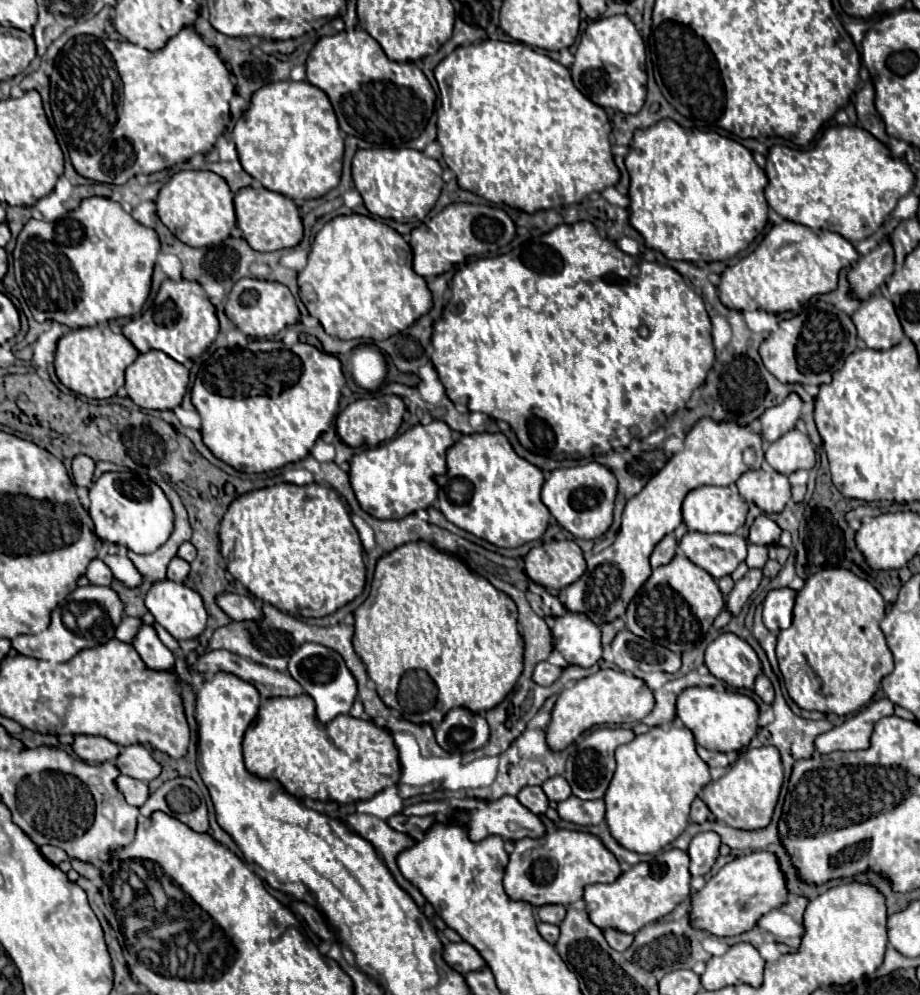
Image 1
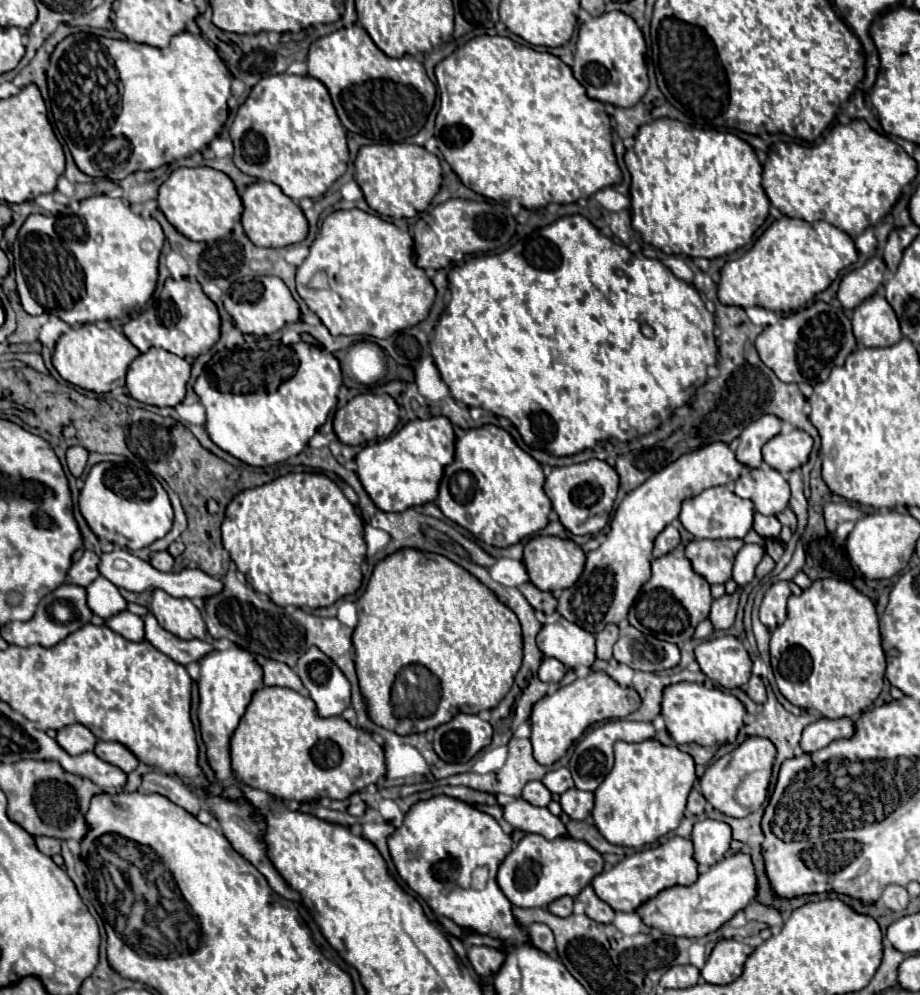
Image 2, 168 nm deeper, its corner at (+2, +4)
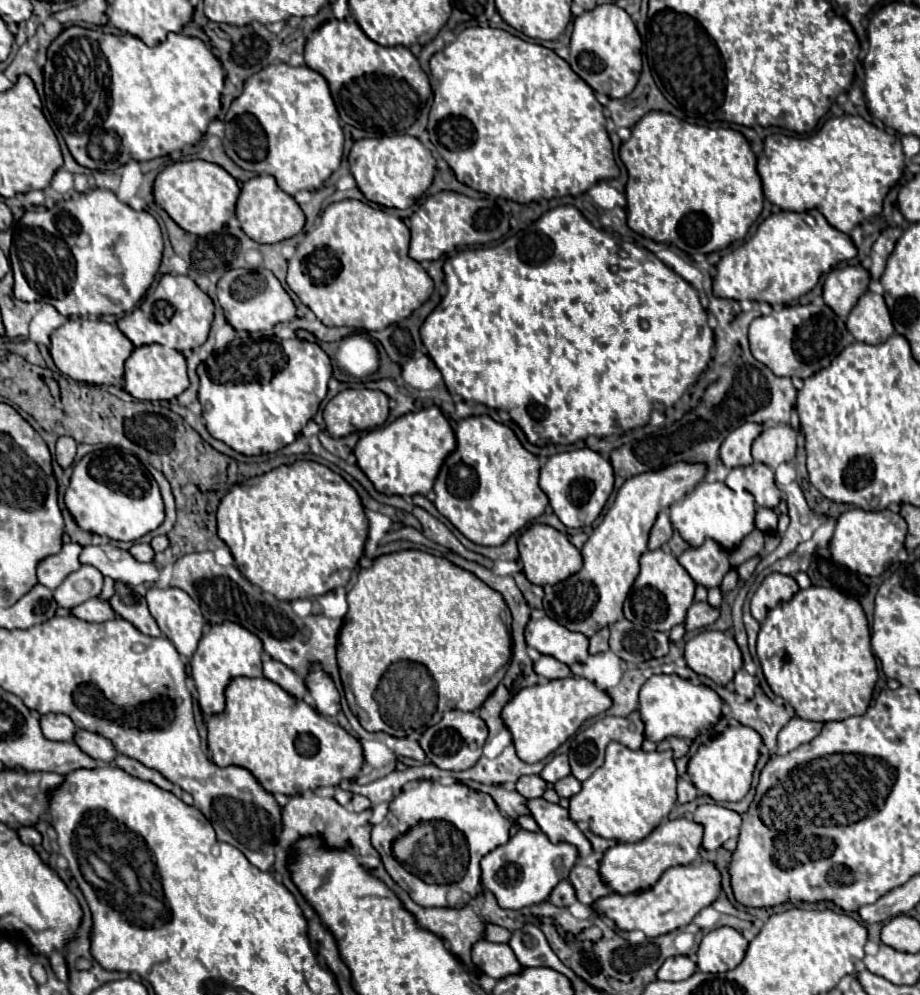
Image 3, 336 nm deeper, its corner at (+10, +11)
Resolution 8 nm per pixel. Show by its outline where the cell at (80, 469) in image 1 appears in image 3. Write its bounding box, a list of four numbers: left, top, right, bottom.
[56,436,76,468]

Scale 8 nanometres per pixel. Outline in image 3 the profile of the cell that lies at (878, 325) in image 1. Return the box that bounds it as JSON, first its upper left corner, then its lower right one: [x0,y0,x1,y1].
[846,292,894,344]

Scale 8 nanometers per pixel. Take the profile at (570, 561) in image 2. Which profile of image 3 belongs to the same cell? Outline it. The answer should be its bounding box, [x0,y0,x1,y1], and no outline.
[518,524,582,586]

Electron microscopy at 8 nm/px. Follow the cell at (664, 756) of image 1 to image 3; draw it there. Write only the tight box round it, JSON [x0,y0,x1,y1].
[568,742,678,842]

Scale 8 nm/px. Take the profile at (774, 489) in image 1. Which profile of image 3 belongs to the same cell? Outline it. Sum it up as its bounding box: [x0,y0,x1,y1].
[726,462,780,508]

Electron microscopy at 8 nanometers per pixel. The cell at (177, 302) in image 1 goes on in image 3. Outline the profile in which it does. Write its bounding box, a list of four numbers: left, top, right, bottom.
[118,274,214,352]

